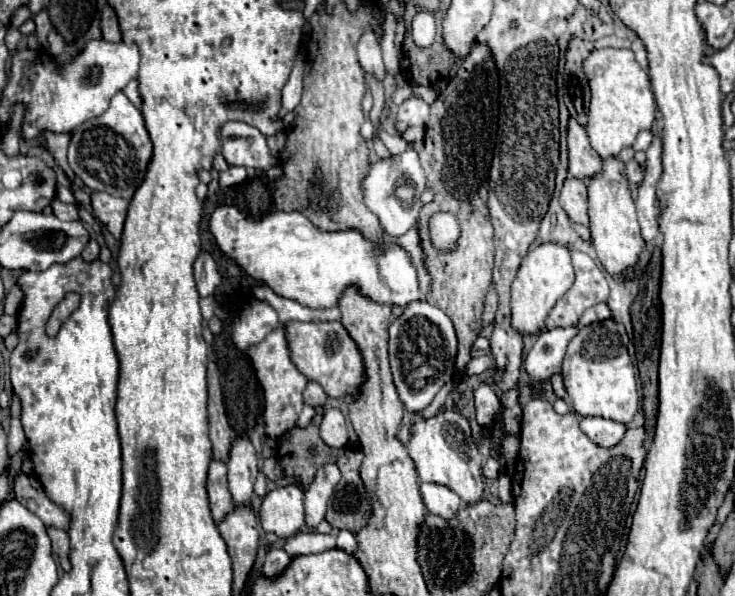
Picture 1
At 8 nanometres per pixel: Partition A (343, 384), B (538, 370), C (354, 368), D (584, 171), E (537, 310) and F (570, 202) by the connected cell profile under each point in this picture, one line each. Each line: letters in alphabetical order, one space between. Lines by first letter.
A C
B
D
E
F

